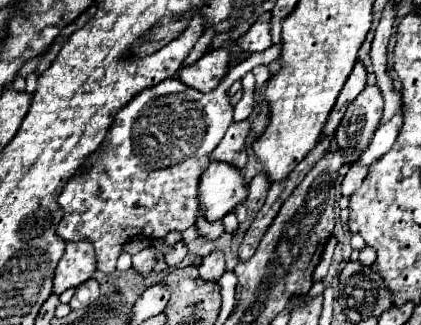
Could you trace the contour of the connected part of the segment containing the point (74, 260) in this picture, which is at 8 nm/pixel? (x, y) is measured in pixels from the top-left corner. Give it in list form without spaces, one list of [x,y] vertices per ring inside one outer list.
[[[89,240],[67,242],[65,254],[57,264],[53,292],[63,294],[67,288],[75,288],[89,280],[95,272],[95,252]]]

